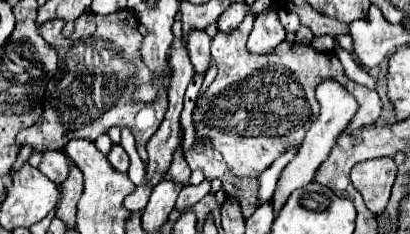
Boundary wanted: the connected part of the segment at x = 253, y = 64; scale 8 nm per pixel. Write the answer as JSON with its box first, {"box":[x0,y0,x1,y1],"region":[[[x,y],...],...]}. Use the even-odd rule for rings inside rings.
{"box":[184,16,382,218],"region":[[[246,16],[238,30],[230,34],[218,32],[212,40],[212,56],[218,64],[218,76],[208,92],[198,98],[194,110],[194,128],[198,138],[206,140],[204,150],[192,146],[184,158],[190,170],[202,170],[208,180],[222,180],[228,196],[240,200],[244,218],[250,218],[258,204],[258,176],[292,146],[300,146],[308,128],[320,112],[314,96],[322,80],[336,80],[356,98],[358,112],[346,126],[346,134],[368,128],[376,122],[382,102],[376,90],[352,82],[344,74],[344,66],[334,52],[320,54],[312,46],[282,42],[272,56],[252,56],[246,50],[246,38],[252,30],[254,16]],[[268,92],[276,96],[268,96]]]}

